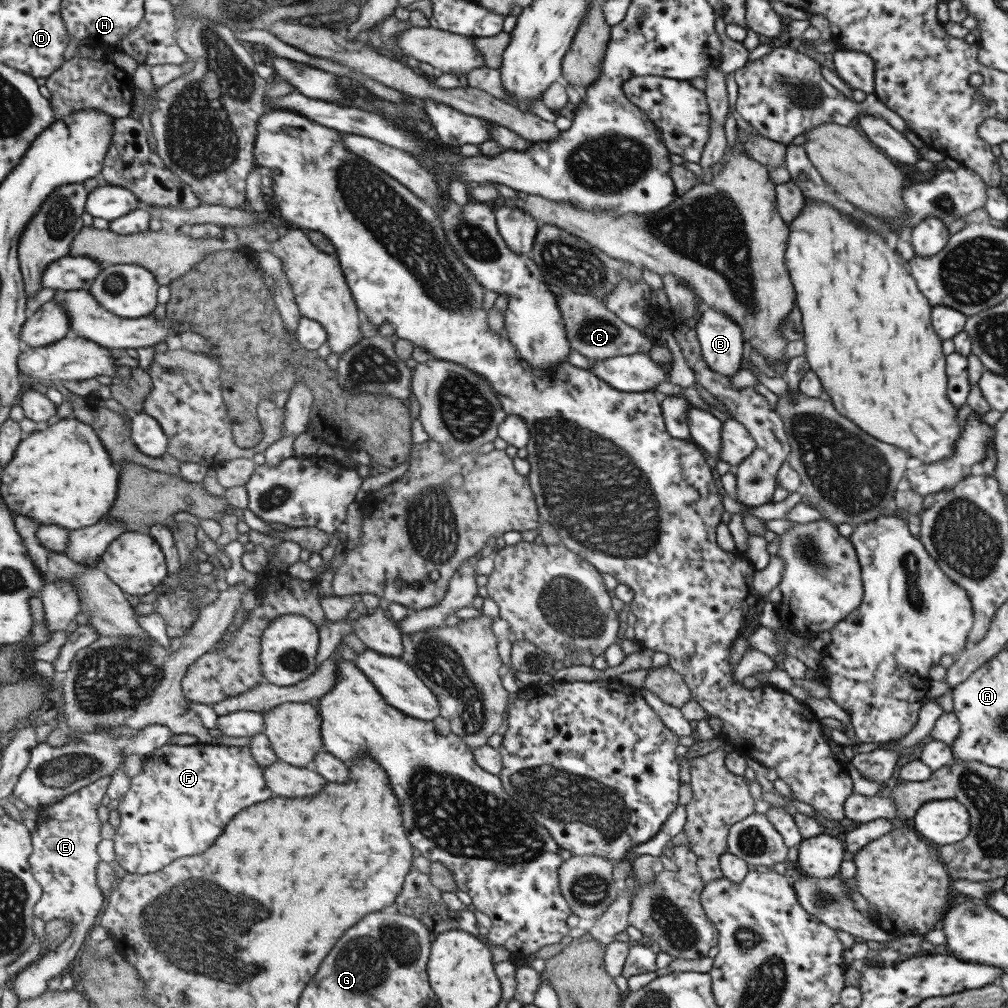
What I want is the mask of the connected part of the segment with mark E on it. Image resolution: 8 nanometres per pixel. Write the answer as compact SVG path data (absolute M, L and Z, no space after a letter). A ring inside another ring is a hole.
M105 777L96 780L58 803L41 806L38 809L43 822L37 823L37 827L32 830L34 851L31 853L30 863L44 894L41 901L35 905L34 913L45 923L56 918L64 918L72 922L72 932L60 947L40 956L15 975L13 990L19 1002L41 996L50 990L51 978L69 972L81 951L88 945L89 934L97 922L101 908L105 906L105 896L97 884L97 866L102 860L98 846L103 840L101 838L103 824L97 814L97 808L103 802L103 798L108 796L112 779Z

